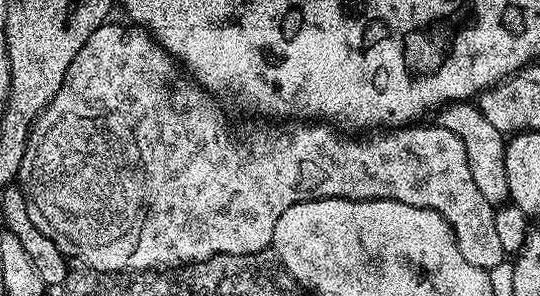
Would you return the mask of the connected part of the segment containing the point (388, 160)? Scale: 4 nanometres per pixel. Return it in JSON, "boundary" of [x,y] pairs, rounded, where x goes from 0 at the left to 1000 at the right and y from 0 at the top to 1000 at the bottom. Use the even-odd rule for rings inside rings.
{"boundary":[[[207,81],[185,84],[167,118],[167,132],[152,145],[152,172],[137,186],[137,213],[130,213],[122,260],[107,294],[107,314],[61,412],[37,551],[33,622],[48,672],[48,713],[56,713],[56,753],[63,753],[63,767],[70,767],[70,780],[78,780],[85,807],[100,807],[100,821],[119,851],[120,868],[128,875],[143,868],[148,878],[143,885],[154,889],[167,909],[180,899],[185,909],[213,909],[274,895],[280,878],[380,868],[385,855],[398,851],[457,851],[485,828],[502,831],[507,753],[522,740],[522,713],[561,679],[593,679],[600,666],[639,666],[643,679],[735,679],[752,686],[759,699],[802,706],[806,720],[819,726],[819,740],[826,740],[826,753],[833,753],[837,791],[848,821],[848,848],[856,848],[856,875],[863,875],[863,889],[878,889],[878,902],[906,912],[922,902],[922,889],[937,878],[930,807],[922,807],[922,777],[915,767],[915,696],[900,672],[893,672],[893,645],[885,645],[870,591],[870,551],[863,551],[861,500],[856,497],[848,456],[841,456],[841,443],[826,443],[820,422],[802,416],[787,436],[743,429],[719,446],[696,443],[687,456],[669,459],[674,463],[669,476],[657,476],[652,466],[657,459],[639,456],[628,432],[607,416],[548,416],[543,419],[548,426],[541,439],[509,436],[504,426],[509,419],[485,416],[493,422],[470,426],[454,463],[444,449],[422,453],[422,409],[415,399],[413,375],[393,345],[398,338],[354,270],[333,274],[341,247],[330,230],[328,209],[313,193],[265,95]],[[196,537],[215,537],[211,551],[204,544],[204,564],[207,557],[233,557],[233,564],[193,571],[200,564]]]}

